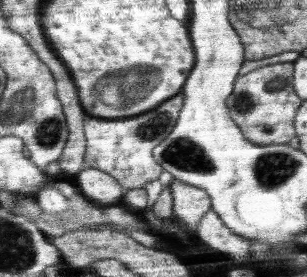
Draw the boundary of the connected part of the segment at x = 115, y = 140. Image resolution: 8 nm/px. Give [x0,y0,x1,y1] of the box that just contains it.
[86,92,183,190]

